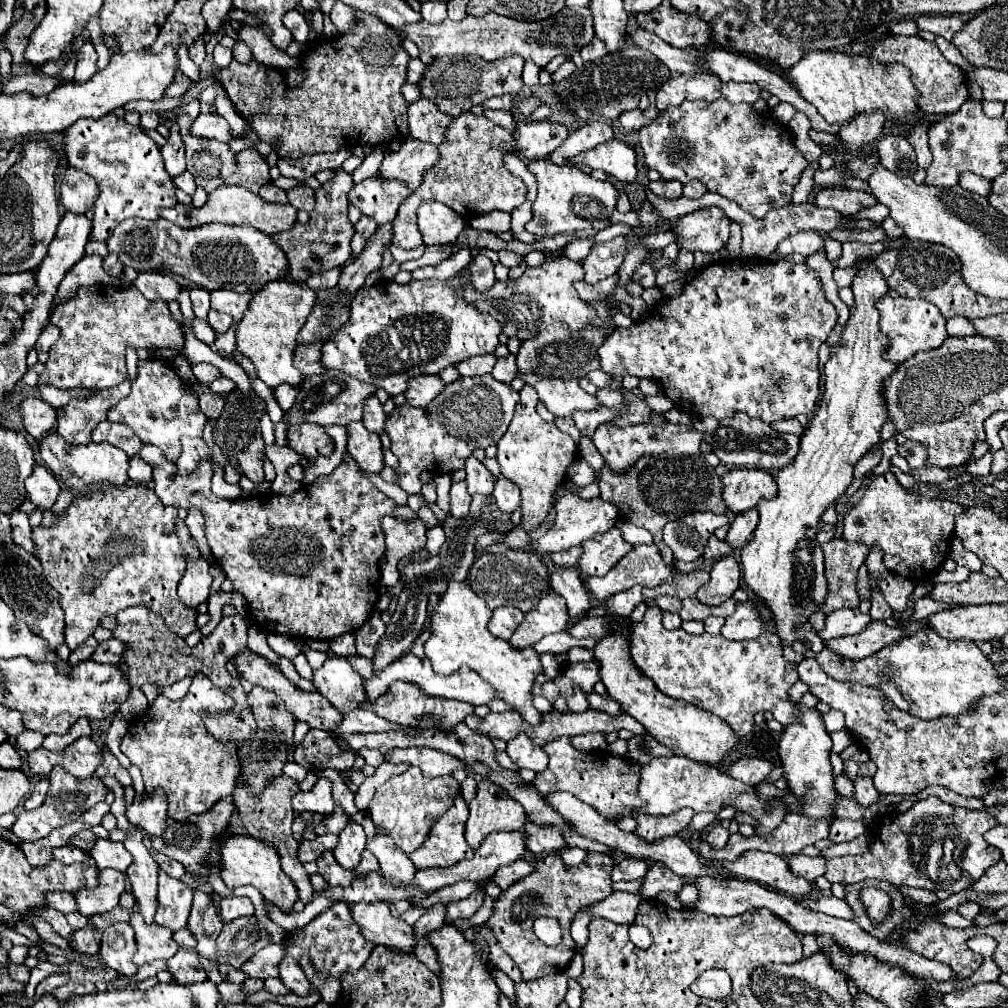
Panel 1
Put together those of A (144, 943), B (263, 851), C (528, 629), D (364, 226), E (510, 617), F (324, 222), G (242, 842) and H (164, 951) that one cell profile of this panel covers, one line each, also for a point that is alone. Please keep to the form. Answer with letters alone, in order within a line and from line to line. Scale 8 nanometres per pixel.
A H
B G
C
D
E
F

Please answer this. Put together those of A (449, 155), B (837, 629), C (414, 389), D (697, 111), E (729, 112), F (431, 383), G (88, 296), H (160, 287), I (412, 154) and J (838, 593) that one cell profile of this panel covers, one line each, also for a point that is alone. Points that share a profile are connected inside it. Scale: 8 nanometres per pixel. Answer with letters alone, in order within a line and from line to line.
A
B
C F
D E
G
H
I
J

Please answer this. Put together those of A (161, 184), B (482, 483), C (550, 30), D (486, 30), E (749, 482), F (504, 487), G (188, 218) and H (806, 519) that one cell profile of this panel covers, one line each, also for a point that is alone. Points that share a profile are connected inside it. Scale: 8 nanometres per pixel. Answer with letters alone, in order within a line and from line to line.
A
B
C D
E
F
G
H

